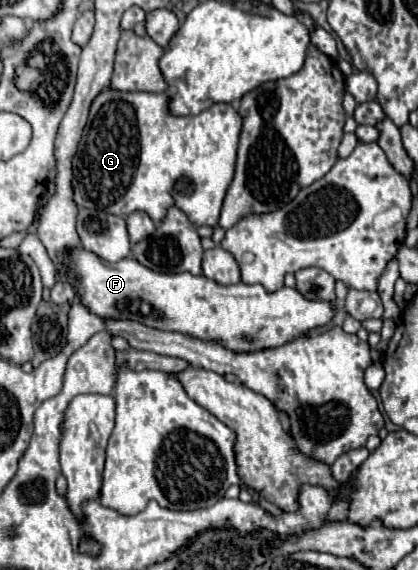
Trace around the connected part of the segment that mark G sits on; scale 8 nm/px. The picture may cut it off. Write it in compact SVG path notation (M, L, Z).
M106 88L94 98L78 150L72 158L72 190L76 206L118 216L140 210L154 222L160 222L170 206L178 206L194 226L218 224L222 200L234 176L242 118L230 104L214 104L198 116L172 116L168 112L168 100L168 94L120 92L114 88Z

